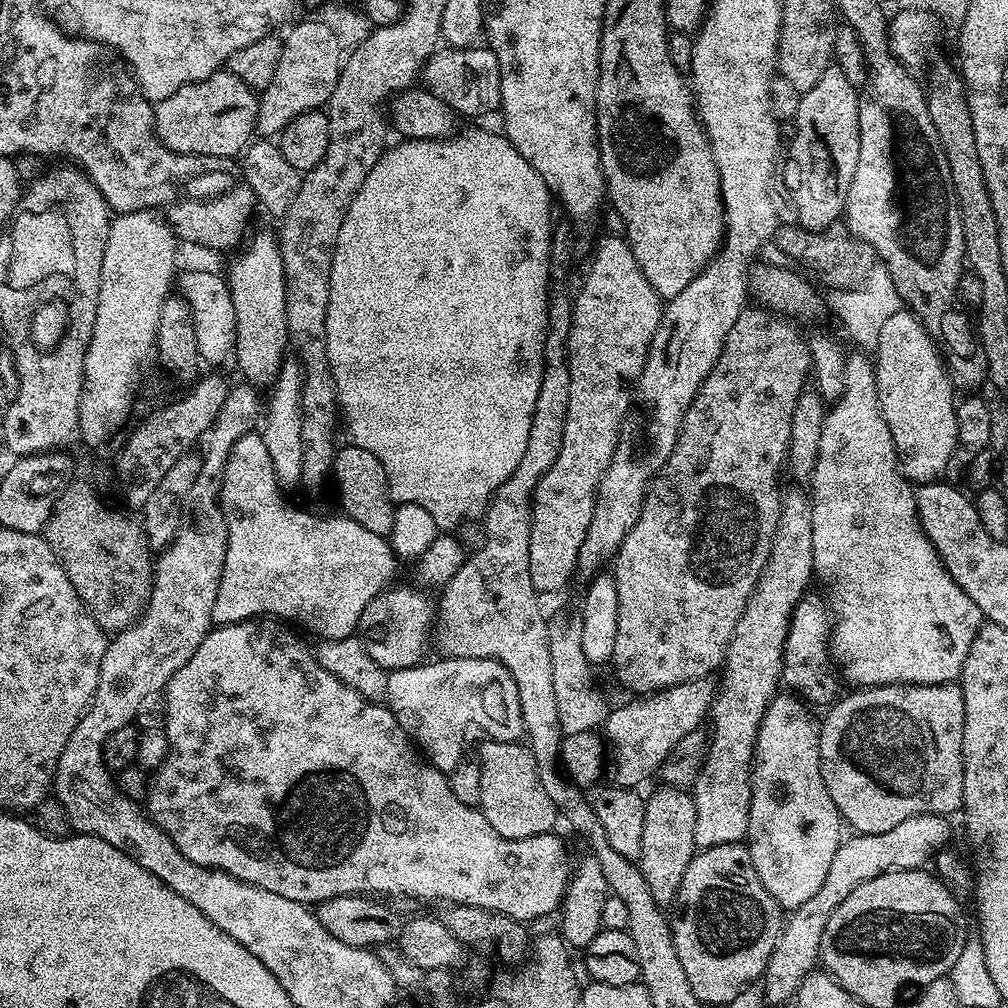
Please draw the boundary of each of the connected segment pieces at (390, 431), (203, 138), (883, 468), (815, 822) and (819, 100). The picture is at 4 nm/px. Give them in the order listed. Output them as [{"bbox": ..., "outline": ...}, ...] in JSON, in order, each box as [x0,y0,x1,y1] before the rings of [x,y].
[{"bbox":[326,128,554,530],"outline":[[[468,128],[442,140],[404,138],[399,141],[401,144],[393,143],[378,158],[374,170],[366,174],[362,190],[358,190],[354,202],[350,202],[350,210],[346,210],[346,218],[342,218],[342,230],[338,230],[330,266],[326,350],[336,383],[336,403],[342,413],[343,427],[344,424],[348,427],[351,443],[370,450],[382,462],[393,501],[422,506],[440,530],[452,530],[467,516],[479,517],[500,484],[514,474],[518,462],[522,462],[530,438],[530,418],[534,414],[534,402],[538,402],[544,373],[554,200],[534,166],[514,150],[507,136],[496,132]]]},{"bbox":[154,70,257,158],"outline":[[[221,70],[210,78],[182,86],[170,98],[159,101],[154,108],[154,127],[156,137],[175,152],[236,158],[253,139],[257,114],[257,93],[231,70]]]},{"bbox":[810,350,982,690],"outline":[[[852,350],[847,353],[846,356],[846,378],[844,379],[844,392],[840,395],[840,399],[835,401],[827,409],[824,417],[824,425],[822,426],[822,438],[820,439],[820,449],[818,450],[818,458],[816,459],[816,465],[812,471],[810,477],[810,499],[812,502],[812,521],[814,522],[814,574],[815,577],[820,580],[825,580],[828,583],[828,596],[826,595],[827,603],[830,605],[831,611],[834,613],[834,623],[832,626],[832,635],[830,637],[830,652],[833,657],[844,667],[844,676],[852,683],[857,689],[863,690],[865,688],[879,688],[881,684],[950,684],[959,681],[960,671],[962,666],[966,662],[966,656],[970,654],[970,646],[974,642],[974,638],[978,634],[982,623],[982,617],[978,606],[974,602],[974,598],[970,598],[970,594],[966,594],[966,590],[962,590],[962,586],[958,586],[958,582],[954,582],[952,575],[946,570],[946,566],[940,560],[940,555],[936,553],[936,547],[933,546],[931,538],[924,533],[924,528],[920,525],[920,515],[916,513],[916,492],[913,485],[910,483],[907,476],[900,471],[900,459],[896,456],[896,447],[894,446],[894,438],[890,434],[890,426],[886,426],[886,418],[882,414],[880,409],[880,403],[878,402],[878,390],[876,389],[876,369],[873,361],[868,360],[863,351]]]},{"bbox":[747,694,842,910],"outline":[[[778,694],[770,702],[756,735],[756,754],[752,766],[752,801],[748,815],[747,850],[762,878],[762,886],[781,908],[791,910],[802,906],[822,886],[834,850],[842,839],[842,817],[834,806],[834,798],[826,790],[826,782],[820,769],[821,721],[811,707],[795,694]]]},{"bbox":[788,66,860,230],"outline":[[[830,66],[810,86],[810,90],[800,97],[800,105],[794,117],[796,137],[792,140],[792,153],[788,160],[788,188],[792,191],[792,204],[796,207],[795,219],[801,229],[823,230],[831,228],[837,223],[836,219],[843,217],[848,203],[850,182],[854,182],[854,170],[858,166],[858,150],[860,149],[860,135],[858,134],[858,88],[846,78],[846,74],[839,66]]]}]

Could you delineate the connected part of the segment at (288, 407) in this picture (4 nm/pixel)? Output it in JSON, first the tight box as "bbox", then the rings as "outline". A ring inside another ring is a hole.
{"bbox":[261,357,304,492],"outline":[[[285,357],[279,370],[278,378],[271,385],[270,398],[266,400],[262,420],[261,436],[269,451],[271,466],[275,472],[275,480],[281,491],[290,492],[301,483],[302,472],[302,422],[301,422],[301,388],[304,381],[304,371],[297,357]]]}

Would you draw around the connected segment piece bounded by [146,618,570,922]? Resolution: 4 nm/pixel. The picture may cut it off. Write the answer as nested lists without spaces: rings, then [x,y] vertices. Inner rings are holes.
[[[253,618],[241,620],[238,624],[213,627],[206,638],[202,638],[202,646],[194,650],[190,662],[186,662],[186,666],[182,666],[182,670],[170,678],[163,697],[165,700],[162,701],[162,731],[168,736],[168,753],[166,762],[162,762],[162,766],[155,769],[151,777],[146,811],[152,821],[182,850],[182,854],[203,868],[214,868],[217,872],[225,872],[247,884],[309,906],[321,904],[335,896],[385,892],[388,896],[404,895],[413,896],[416,900],[478,906],[482,910],[501,912],[521,922],[548,916],[555,908],[557,911],[563,905],[570,879],[568,852],[563,842],[556,837],[557,833],[543,832],[521,840],[502,838],[502,834],[498,834],[498,830],[486,822],[479,807],[463,804],[454,798],[454,790],[450,790],[447,775],[422,759],[391,708],[347,688],[334,674],[330,674],[330,670],[326,670],[326,666],[317,662],[315,651],[311,647],[307,648],[291,630],[291,627],[272,618]]]

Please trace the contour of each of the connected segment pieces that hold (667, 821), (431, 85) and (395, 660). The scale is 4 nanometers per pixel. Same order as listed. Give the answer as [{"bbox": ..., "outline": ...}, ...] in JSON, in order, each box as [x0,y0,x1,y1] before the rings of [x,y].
[{"bbox":[638,786,696,906],"outline":[[[660,786],[660,789],[644,802],[644,821],[642,822],[642,846],[638,857],[638,867],[642,878],[646,878],[646,886],[650,894],[654,894],[654,902],[661,906],[672,906],[676,903],[678,886],[682,886],[682,874],[686,874],[686,866],[690,866],[692,857],[696,855],[696,839],[694,838],[694,822],[696,821],[696,798],[691,791],[683,787]]]},{"bbox":[422,46,502,117],"outline":[[[487,46],[441,47],[432,53],[428,63],[424,65],[422,80],[429,92],[442,98],[442,102],[446,102],[446,106],[450,106],[452,111],[461,117],[484,116],[487,112],[495,113],[499,109],[502,74],[498,66],[498,58]]]},{"bbox":[359,586,434,670],"outline":[[[389,586],[366,606],[359,616],[359,639],[363,640],[370,658],[378,666],[389,670],[412,668],[425,659],[424,651],[430,648],[430,637],[434,632],[434,604],[416,588]]]}]

